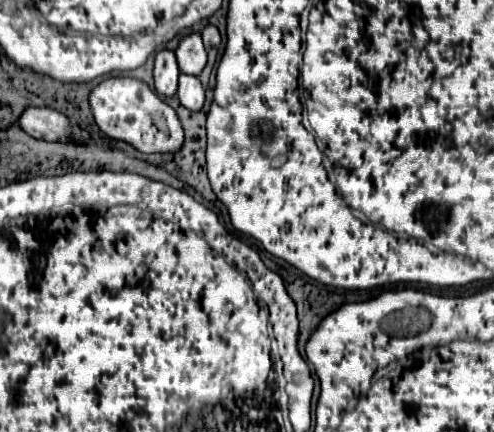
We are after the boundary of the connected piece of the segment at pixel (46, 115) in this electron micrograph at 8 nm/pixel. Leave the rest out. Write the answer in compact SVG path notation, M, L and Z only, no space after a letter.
M27 107L17 123L25 133L35 139L67 141L71 135L75 135L75 141L85 141L79 127L73 127L63 113L49 107Z

